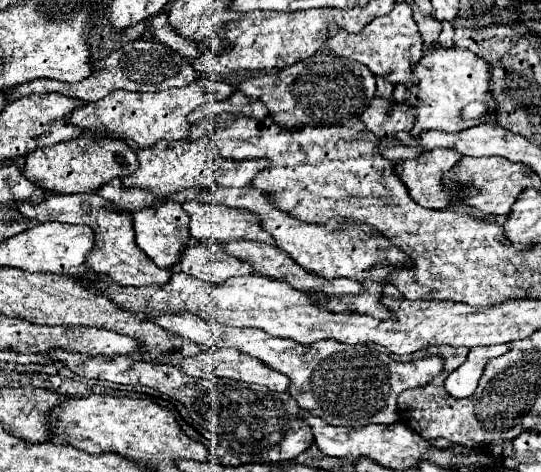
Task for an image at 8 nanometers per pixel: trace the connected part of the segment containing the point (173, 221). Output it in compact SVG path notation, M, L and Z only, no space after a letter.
M163 202L159 206L149 206L133 214L133 226L137 234L137 246L159 266L171 268L181 260L181 252L189 246L189 216L177 202Z

